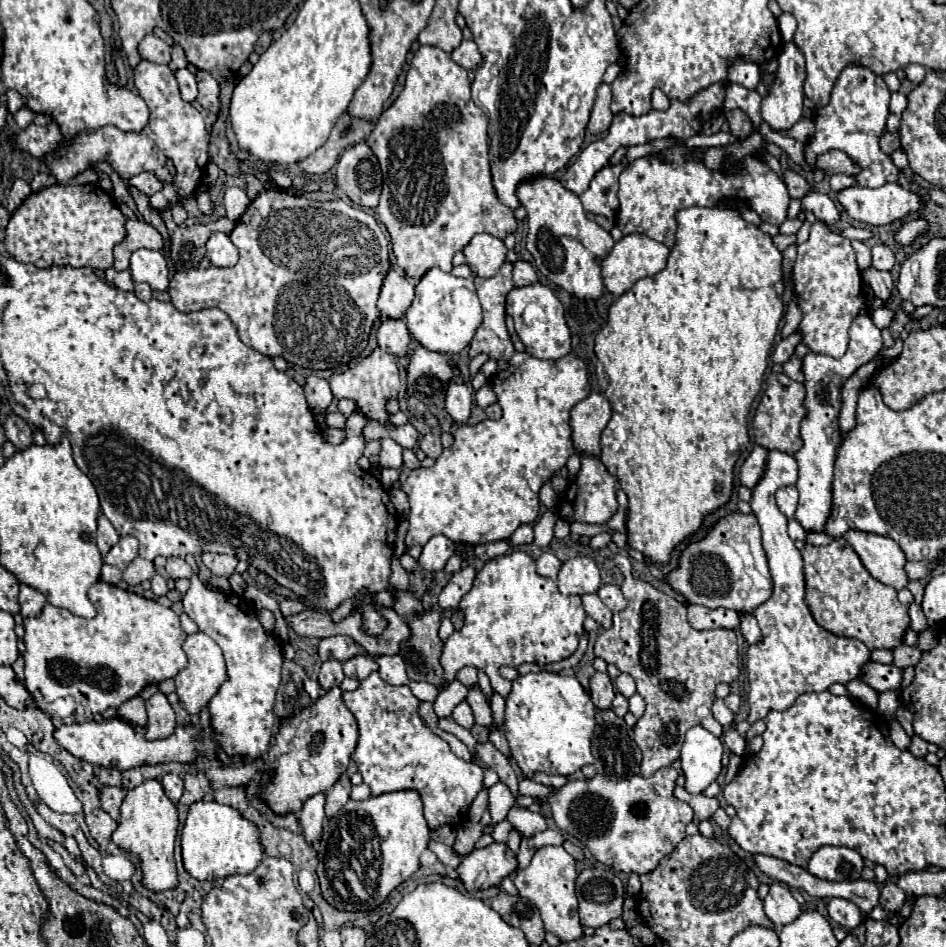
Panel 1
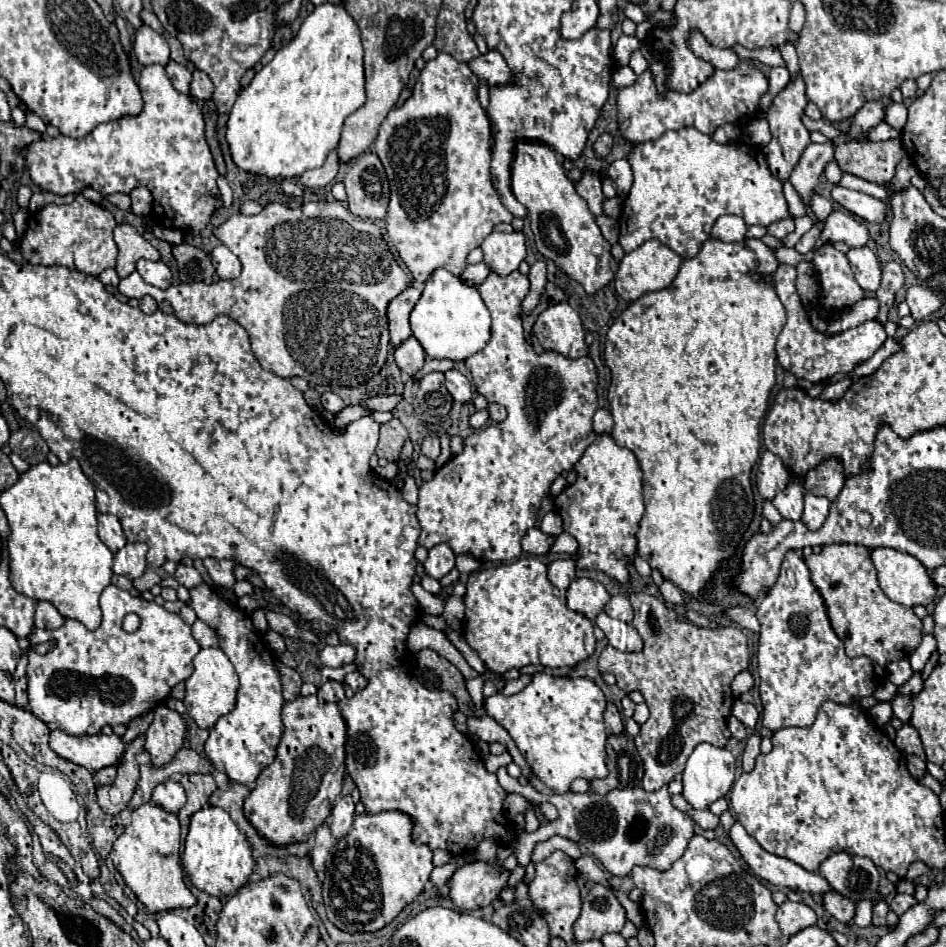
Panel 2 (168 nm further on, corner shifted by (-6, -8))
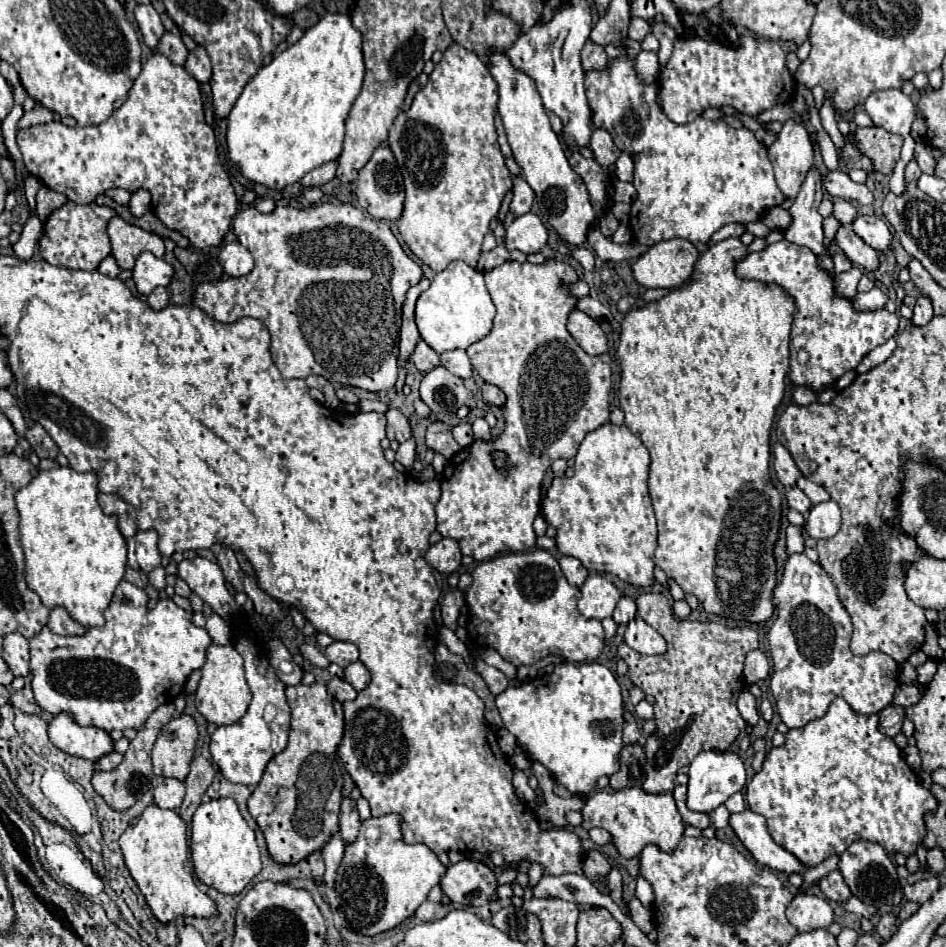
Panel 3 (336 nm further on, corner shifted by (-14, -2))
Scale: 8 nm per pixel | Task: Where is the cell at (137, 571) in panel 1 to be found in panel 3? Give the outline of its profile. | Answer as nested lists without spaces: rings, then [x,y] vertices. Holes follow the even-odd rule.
[[[162,566],[154,568],[154,570],[148,574],[148,580],[150,580],[150,584],[152,584],[154,588],[158,588],[158,590],[164,590],[164,588],[166,588],[166,582],[164,582],[164,578],[166,578],[166,570],[164,570]]]

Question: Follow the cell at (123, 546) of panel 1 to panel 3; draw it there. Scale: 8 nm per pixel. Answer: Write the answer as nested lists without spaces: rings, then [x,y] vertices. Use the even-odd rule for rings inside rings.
[[[154,530],[136,532],[128,540],[128,566],[138,568],[144,574],[152,572],[162,558],[156,544],[158,544],[158,534]]]

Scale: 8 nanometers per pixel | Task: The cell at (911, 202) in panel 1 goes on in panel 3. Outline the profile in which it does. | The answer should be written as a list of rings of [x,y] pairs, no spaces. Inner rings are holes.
[[[830,172],[824,178],[824,188],[828,190],[828,194],[832,194],[834,198],[844,198],[844,200],[856,200],[860,204],[874,204],[874,194],[864,186],[854,182],[846,172]]]

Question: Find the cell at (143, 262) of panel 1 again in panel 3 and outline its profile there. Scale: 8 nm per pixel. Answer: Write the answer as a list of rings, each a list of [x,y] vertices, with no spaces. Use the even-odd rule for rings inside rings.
[[[142,252],[136,260],[134,266],[134,282],[136,282],[136,290],[140,294],[150,294],[156,286],[168,286],[172,276],[174,276],[174,268],[162,260],[156,258],[150,252]]]

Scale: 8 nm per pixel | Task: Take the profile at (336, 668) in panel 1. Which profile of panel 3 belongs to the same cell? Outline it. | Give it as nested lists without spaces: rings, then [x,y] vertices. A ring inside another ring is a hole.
[[[334,676],[334,678],[328,682],[328,690],[330,690],[330,694],[332,694],[336,700],[340,700],[340,702],[346,702],[346,700],[354,700],[354,698],[356,698],[356,690],[354,690],[346,680],[342,680],[342,678],[338,678],[338,676]]]

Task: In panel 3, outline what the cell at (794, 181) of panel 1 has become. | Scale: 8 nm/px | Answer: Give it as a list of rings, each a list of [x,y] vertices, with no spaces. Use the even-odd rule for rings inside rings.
[[[836,200],[834,202],[834,212],[832,212],[844,226],[848,226],[856,216],[858,216],[858,212],[856,212],[856,208],[848,202],[848,200]]]

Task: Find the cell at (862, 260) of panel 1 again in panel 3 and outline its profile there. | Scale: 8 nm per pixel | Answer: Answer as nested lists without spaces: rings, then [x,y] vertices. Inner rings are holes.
[[[828,216],[828,218],[824,218],[824,236],[828,238],[828,240],[834,240],[834,236],[836,236],[836,232],[840,230],[840,222],[834,218],[834,216]]]

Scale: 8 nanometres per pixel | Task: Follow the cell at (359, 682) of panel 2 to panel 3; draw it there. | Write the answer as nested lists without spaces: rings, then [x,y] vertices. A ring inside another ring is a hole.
[[[352,662],[350,666],[346,666],[344,670],[344,680],[350,682],[358,692],[366,688],[366,684],[370,682],[370,672],[366,670],[366,666],[362,662]]]

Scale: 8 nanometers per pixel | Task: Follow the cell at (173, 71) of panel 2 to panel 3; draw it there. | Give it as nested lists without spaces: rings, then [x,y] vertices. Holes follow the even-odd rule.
[[[166,32],[162,36],[162,42],[158,44],[158,52],[164,54],[172,64],[178,64],[178,66],[184,66],[186,58],[188,58],[188,50],[186,50],[184,42],[170,32]]]

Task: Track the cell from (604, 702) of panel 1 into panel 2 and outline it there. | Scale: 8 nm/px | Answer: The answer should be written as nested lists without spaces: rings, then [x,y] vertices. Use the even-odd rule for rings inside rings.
[[[608,702],[608,706],[606,706],[604,720],[606,720],[606,730],[608,730],[608,734],[616,734],[616,736],[618,736],[618,734],[624,732],[624,724],[622,724],[620,712],[618,712],[618,708],[616,708],[612,702]]]

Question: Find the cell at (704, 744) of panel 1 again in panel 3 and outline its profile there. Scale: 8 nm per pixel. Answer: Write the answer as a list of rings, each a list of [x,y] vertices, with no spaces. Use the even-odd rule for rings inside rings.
[[[704,750],[692,760],[690,770],[688,770],[688,778],[690,778],[690,782],[688,782],[688,808],[698,810],[698,812],[712,812],[720,804],[724,804],[724,800],[728,796],[732,796],[734,792],[740,792],[744,788],[746,770],[744,770],[740,756],[730,750],[724,750],[724,752]]]

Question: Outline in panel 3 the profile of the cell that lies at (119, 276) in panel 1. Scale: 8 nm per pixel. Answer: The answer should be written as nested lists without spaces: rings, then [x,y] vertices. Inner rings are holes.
[[[108,256],[108,258],[102,262],[102,266],[98,266],[98,272],[106,274],[106,276],[110,276],[110,278],[118,278],[120,268],[118,268],[118,264],[114,262],[114,256]]]

